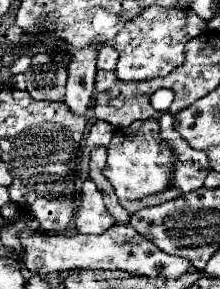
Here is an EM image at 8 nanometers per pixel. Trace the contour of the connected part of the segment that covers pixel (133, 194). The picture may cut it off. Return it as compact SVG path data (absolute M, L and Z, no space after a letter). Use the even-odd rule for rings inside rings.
M148 119L146 123L140 123L138 131L134 133L122 135L122 129L116 129L108 145L104 175L112 183L118 199L136 201L146 195L166 191L174 175L174 151L170 151L170 145L164 139L160 139L160 125L154 119Z

